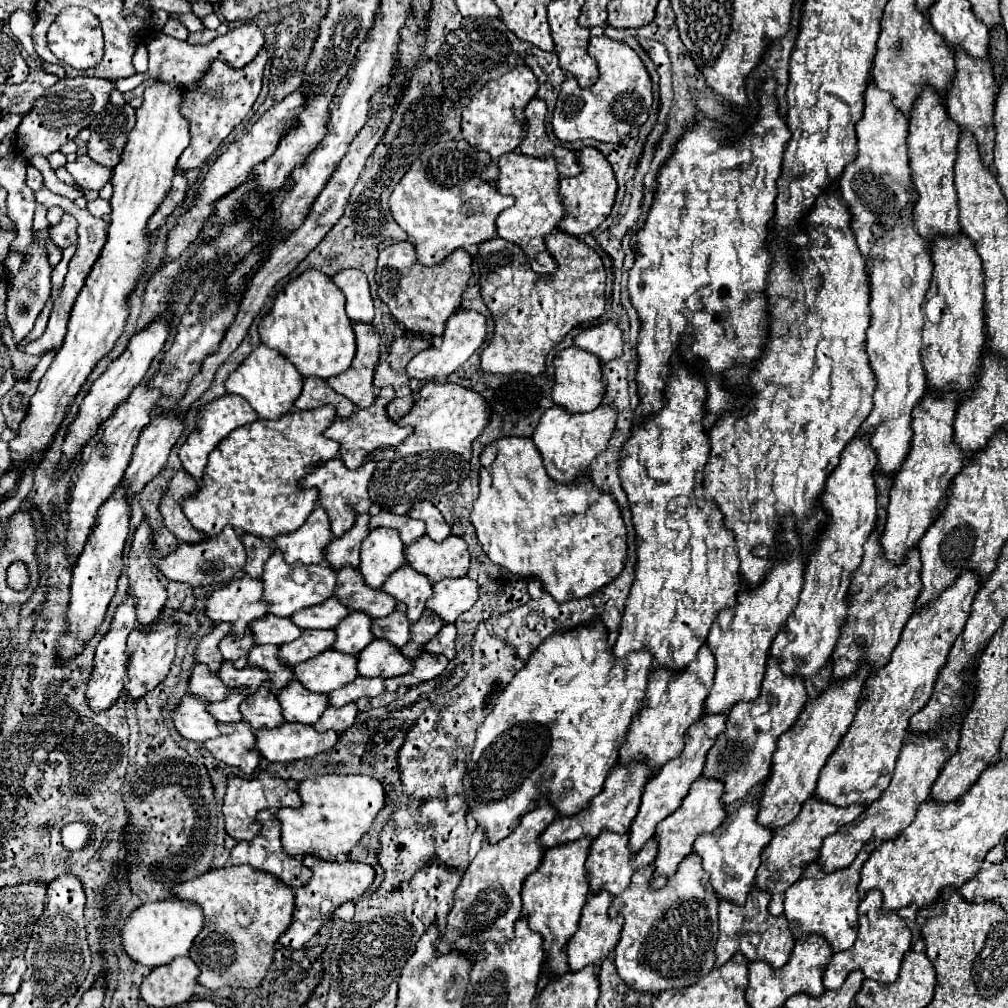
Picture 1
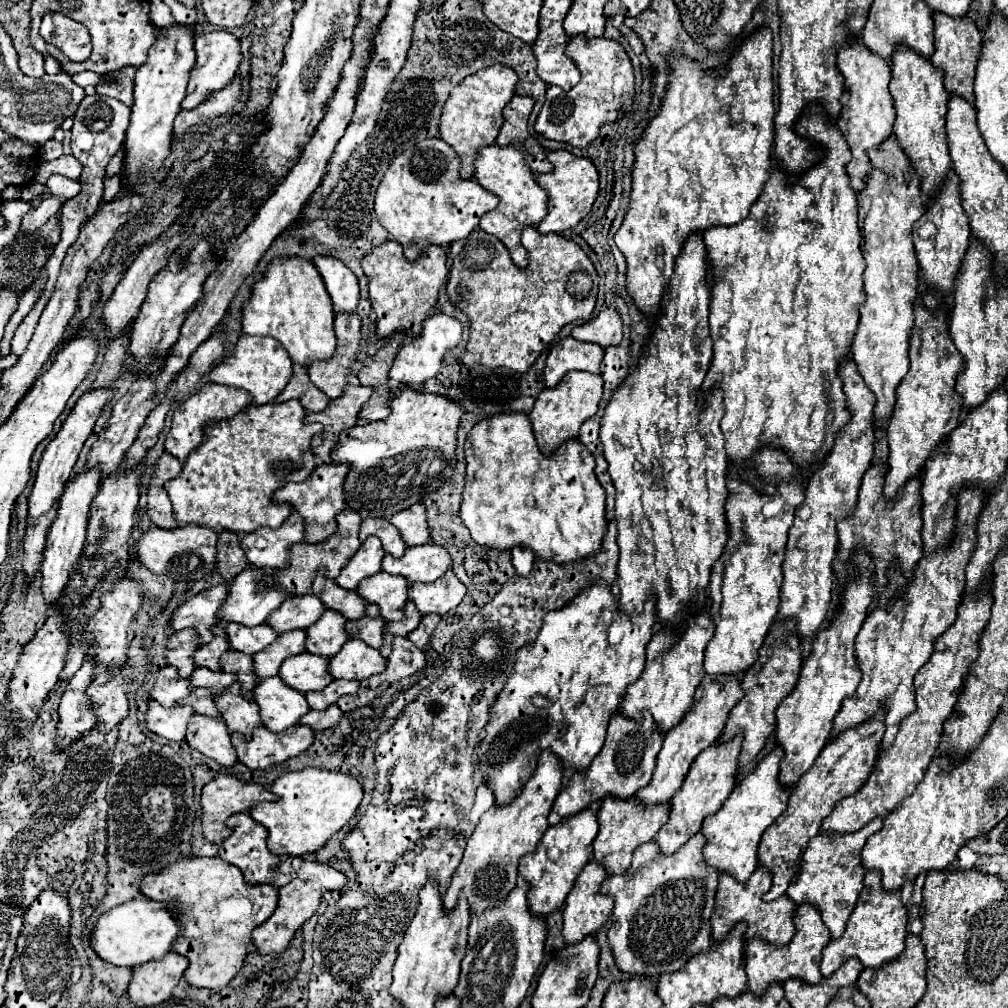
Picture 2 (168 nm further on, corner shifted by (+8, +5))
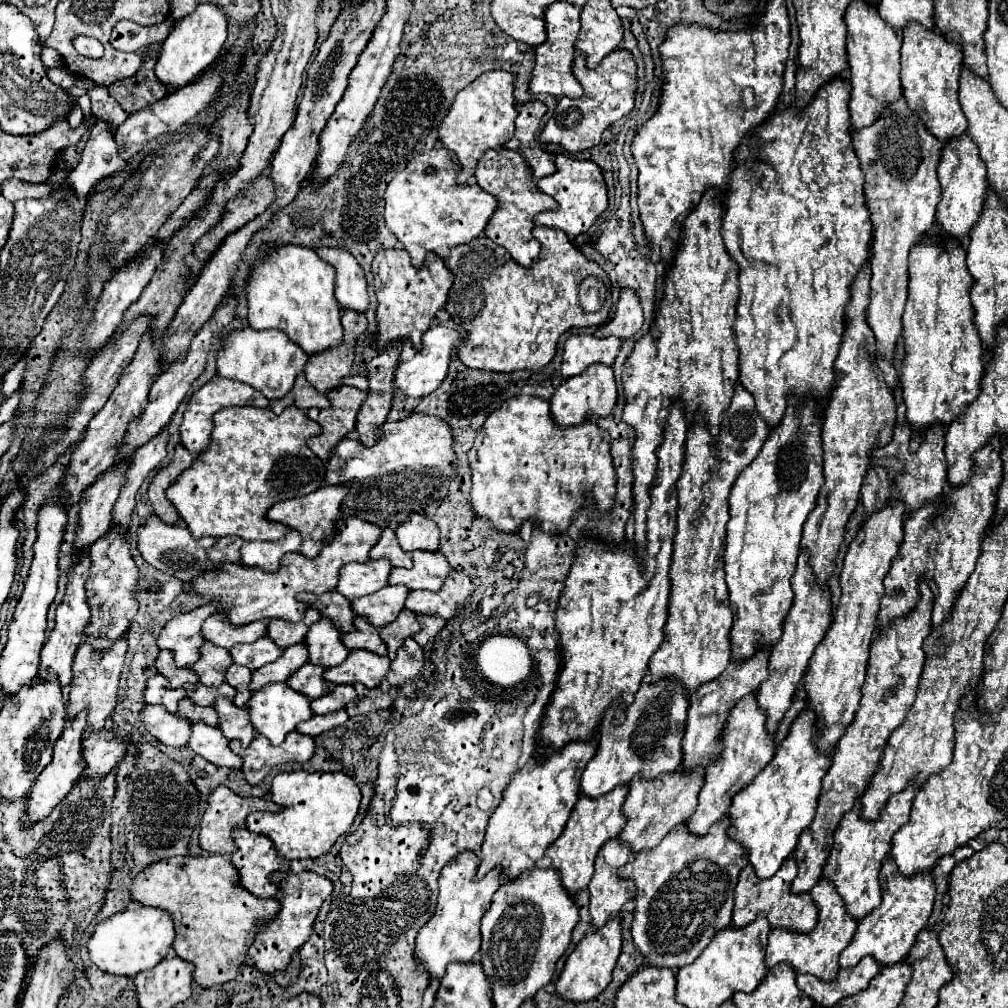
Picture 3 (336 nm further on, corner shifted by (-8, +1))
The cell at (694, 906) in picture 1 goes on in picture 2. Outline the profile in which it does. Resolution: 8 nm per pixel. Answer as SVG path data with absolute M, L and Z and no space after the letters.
M696 834L672 856L664 856L662 852L658 852L658 846L654 842L642 844L640 848L636 848L632 856L632 864L624 874L608 876L602 882L600 894L608 894L610 898L614 898L608 944L612 948L616 966L622 972L628 972L640 978L658 980L662 974L670 974L686 966L686 962L692 956L708 952L710 942L712 942L710 940L710 914L714 908L718 872L702 860L704 842L706 842L704 836Z

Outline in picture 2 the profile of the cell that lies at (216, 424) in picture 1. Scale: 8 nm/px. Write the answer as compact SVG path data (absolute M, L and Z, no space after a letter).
M208 382L198 394L190 396L186 402L182 402L172 418L172 428L166 434L166 450L176 456L178 460L186 460L188 454L202 442L204 436L204 426L218 422L218 420L226 420L236 416L238 412L246 410L252 404L252 396L248 396L248 392L244 390L236 390L236 388L228 388L222 384L214 384Z

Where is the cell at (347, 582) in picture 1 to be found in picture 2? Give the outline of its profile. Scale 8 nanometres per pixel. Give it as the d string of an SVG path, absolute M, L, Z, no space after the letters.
M322 568L316 572L316 578L312 582L312 592L326 604L326 608L338 610L348 620L360 620L366 614L368 602L362 600L362 596L358 596L356 590L340 588L334 580L328 580Z

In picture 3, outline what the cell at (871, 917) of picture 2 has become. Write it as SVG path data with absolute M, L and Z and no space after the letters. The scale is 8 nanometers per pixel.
M888 856L880 870L880 888L882 888L882 902L878 908L874 908L870 914L858 920L858 928L854 932L852 942L840 954L842 968L858 964L864 956L876 958L880 966L892 966L904 960L904 956L908 956L910 948L916 942L916 934L924 928L932 912L936 888L930 872L926 872L924 876L912 876L912 880L908 880L908 876L900 876L900 872L896 872L896 864L892 856Z

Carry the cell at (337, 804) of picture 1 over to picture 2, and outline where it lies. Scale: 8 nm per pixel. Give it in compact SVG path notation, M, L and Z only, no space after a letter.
M304 768L302 772L288 772L282 774L280 778L274 780L270 788L276 796L280 796L278 802L264 802L256 804L250 810L250 816L260 822L268 830L268 850L282 856L284 852L290 856L304 856L320 850L344 824L350 822L350 818L356 816L358 806L362 802L364 790L358 780L354 780L348 774L342 772L330 772L330 770L320 770L320 768Z

